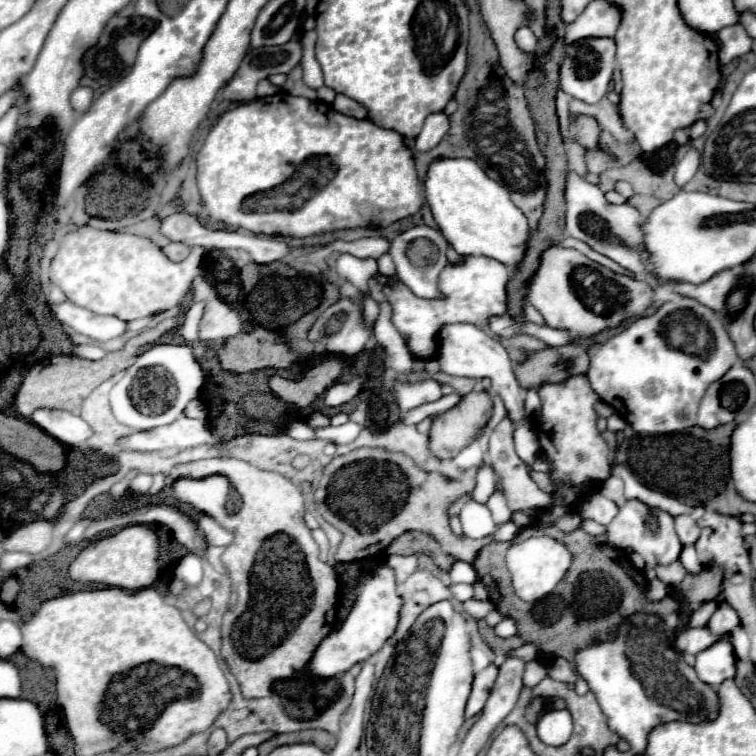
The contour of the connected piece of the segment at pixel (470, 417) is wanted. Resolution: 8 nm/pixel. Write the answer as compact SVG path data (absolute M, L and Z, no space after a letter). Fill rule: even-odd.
M470 391L460 403L432 421L430 449L440 459L454 457L468 445L492 415L492 399L486 391Z

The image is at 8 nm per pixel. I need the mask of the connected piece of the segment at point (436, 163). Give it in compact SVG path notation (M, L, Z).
M434 159L426 173L426 201L444 239L460 255L486 255L506 265L522 261L528 241L528 221L512 203L510 193L492 181L472 159Z

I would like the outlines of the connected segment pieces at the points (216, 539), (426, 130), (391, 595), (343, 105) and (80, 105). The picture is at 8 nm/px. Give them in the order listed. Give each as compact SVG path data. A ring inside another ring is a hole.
M202 515L202 517L198 519L198 527L200 527L200 531L204 533L208 545L230 545L232 539L234 539L234 533L228 531L228 529L224 529L224 527L222 527L214 517L210 517L210 515Z
M444 111L440 113L430 113L424 121L424 127L420 135L416 137L416 149L418 151L428 151L440 143L440 139L448 133L448 115Z
M384 561L378 563L360 583L356 601L340 625L340 629L332 631L316 649L310 661L310 669L316 677L334 677L338 673L348 671L352 665L368 659L374 655L382 645L394 635L398 621L400 621L400 609L402 609L402 595L398 593L396 575L394 569Z
M336 95L334 109L344 115L356 117L356 119L368 119L368 109L364 105L360 105L358 101L352 101L350 97L344 97L344 95Z
M78 87L78 89L74 91L74 95L72 95L70 101L72 101L72 105L74 105L76 111L84 113L84 111L90 107L92 99L94 99L94 91L92 91L90 87Z

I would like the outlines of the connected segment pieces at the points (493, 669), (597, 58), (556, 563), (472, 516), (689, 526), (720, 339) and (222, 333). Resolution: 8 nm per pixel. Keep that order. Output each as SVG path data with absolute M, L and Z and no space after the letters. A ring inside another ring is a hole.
M490 665L490 667L482 669L480 673L476 673L474 683L472 683L472 693L470 693L468 703L466 703L466 717L468 719L482 711L482 707L488 699L488 693L490 693L494 681L496 681L496 673L498 673L496 665Z
M586 37L568 43L564 47L564 57L560 65L560 89L588 105L598 103L610 89L614 73L614 53L616 43L612 37Z
M550 535L530 537L518 545L510 545L510 549L506 551L506 565L512 575L512 587L522 601L538 601L540 597L546 597L562 581L572 561L574 555L570 553L570 549Z
M468 499L460 511L462 531L466 537L482 539L488 537L494 531L494 521L490 515L490 509L484 503L478 503L474 499Z
M678 515L676 517L676 533L682 543L694 543L700 535L700 529L696 527L696 523L690 515Z
M694 299L664 303L654 315L638 317L626 329L610 337L606 343L588 345L586 353L590 357L588 379L598 397L610 407L614 407L632 425L636 433L648 435L678 433L694 427L698 403L704 395L704 389L712 381L718 381L738 361L734 341L728 337L716 313L708 307L702 307ZM678 309L692 309L706 321L714 337L712 353L708 353L706 357L696 357L666 347L664 337L658 333L662 321L652 323L652 319L664 319L668 313Z
M204 276L197 277L193 282L192 305L194 303L204 303L202 317L194 317L189 307L184 316L185 322L179 326L180 335L187 344L196 341L224 341L242 331L239 312L222 297L220 299L214 285Z

